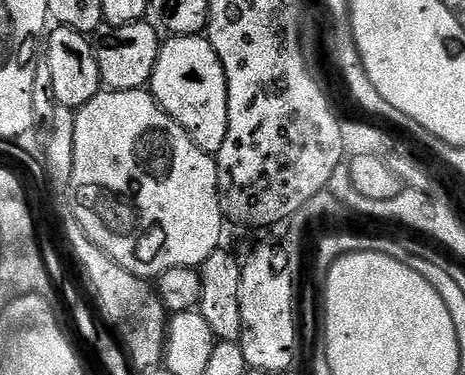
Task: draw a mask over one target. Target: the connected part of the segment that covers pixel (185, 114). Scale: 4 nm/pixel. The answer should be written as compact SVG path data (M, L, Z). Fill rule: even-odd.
M170 36L163 41L160 56L156 60L154 75L148 87L158 107L172 120L176 120L190 134L198 147L206 154L217 155L218 149L224 144L224 136L228 136L228 84L226 73L212 48L210 39L205 36L180 38Z

